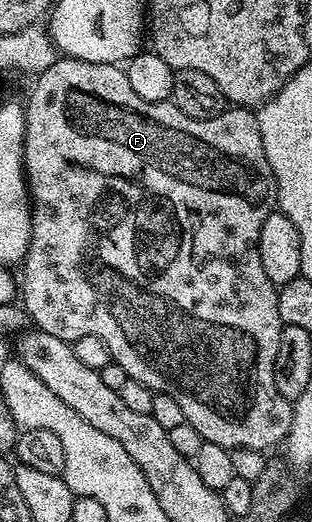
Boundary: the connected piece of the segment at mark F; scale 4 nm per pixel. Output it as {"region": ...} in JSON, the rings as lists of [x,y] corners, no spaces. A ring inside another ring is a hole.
{"region":[[[60,56],[57,57],[56,62],[50,65],[50,68],[46,68],[41,74],[35,75],[33,82],[36,83],[32,86],[32,95],[29,96],[28,102],[26,101],[24,106],[24,119],[26,120],[24,177],[28,180],[28,193],[32,207],[32,236],[28,245],[28,255],[22,263],[22,271],[24,270],[22,305],[25,312],[28,313],[31,325],[50,336],[58,336],[58,340],[63,342],[73,342],[78,340],[78,336],[99,336],[106,343],[106,348],[110,348],[112,360],[122,368],[126,368],[130,378],[138,380],[138,384],[146,384],[146,388],[150,388],[157,394],[174,396],[174,401],[182,408],[184,421],[190,424],[190,428],[194,428],[194,432],[198,432],[198,436],[202,436],[210,444],[222,444],[222,448],[230,451],[250,448],[265,452],[271,451],[271,446],[276,446],[279,442],[281,445],[290,432],[293,407],[293,403],[287,402],[278,392],[278,384],[274,384],[274,356],[278,356],[278,336],[282,336],[285,324],[278,316],[278,296],[276,295],[278,287],[272,283],[270,276],[266,276],[266,271],[262,268],[262,256],[258,252],[258,240],[262,232],[262,224],[266,224],[266,216],[274,213],[276,206],[276,181],[270,168],[270,160],[266,160],[266,148],[262,148],[262,132],[258,132],[258,120],[255,113],[248,108],[226,108],[221,114],[210,120],[194,120],[190,116],[186,116],[186,112],[182,112],[171,100],[166,102],[142,100],[142,96],[138,96],[138,92],[134,92],[134,88],[130,88],[127,73],[119,65],[110,62],[87,62],[86,60]]]}

